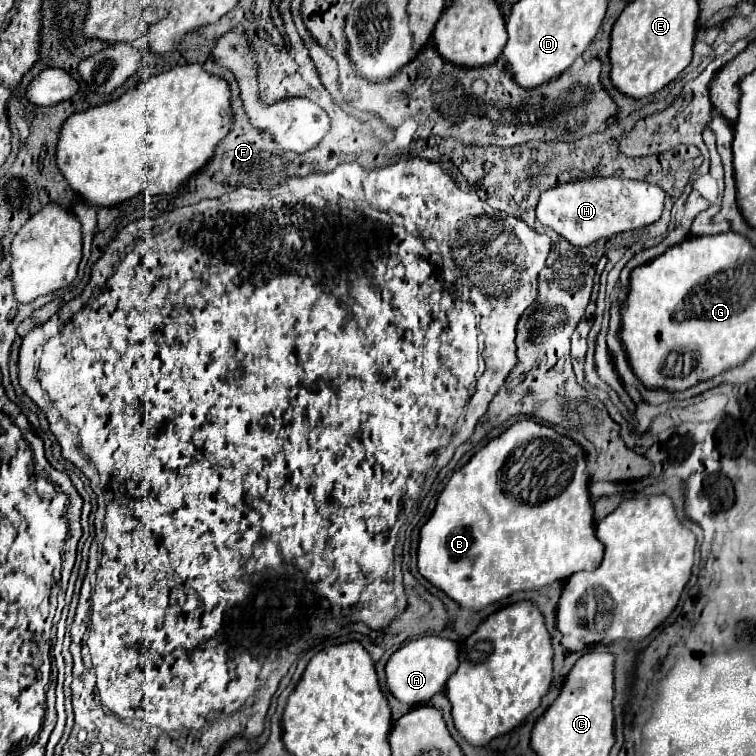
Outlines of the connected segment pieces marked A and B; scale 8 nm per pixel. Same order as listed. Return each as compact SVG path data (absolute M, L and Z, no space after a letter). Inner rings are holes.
M429 635L415 639L395 651L387 661L387 685L389 691L407 705L421 705L427 703L433 695L445 689L447 679L459 669L459 651L451 639Z
M531 419L517 421L511 425L507 431L503 431L499 437L491 439L483 449L479 449L469 463L455 471L453 477L449 479L447 487L437 499L437 507L431 515L431 519L423 525L421 537L419 537L419 551L417 551L417 563L419 563L419 573L437 589L441 589L445 595L449 595L457 605L463 609L471 611L481 611L483 607L509 597L515 591L529 591L529 589L541 589L545 585L551 585L555 581L565 581L577 571L591 571L597 569L603 561L603 545L595 537L595 519L593 519L593 501L589 495L589 473L587 473L587 461L585 461L585 451L579 443L573 439L557 433L551 427L545 427L541 423L535 423Z

